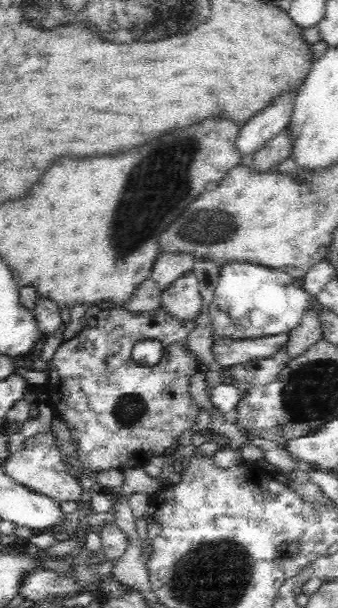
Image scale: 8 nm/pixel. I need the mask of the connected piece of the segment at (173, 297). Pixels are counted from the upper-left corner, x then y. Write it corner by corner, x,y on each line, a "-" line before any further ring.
193,271
182,275
167,289
162,291
163,309
172,318
196,319
202,312
202,296
198,280

